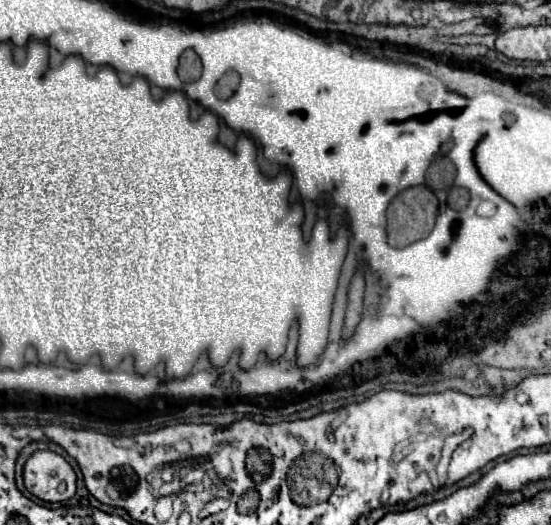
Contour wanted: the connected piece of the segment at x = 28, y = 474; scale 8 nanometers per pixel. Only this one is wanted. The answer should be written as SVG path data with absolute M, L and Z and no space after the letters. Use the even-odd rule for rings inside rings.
M35 451L23 467L25 489L41 501L59 503L75 495L75 471L53 451Z

